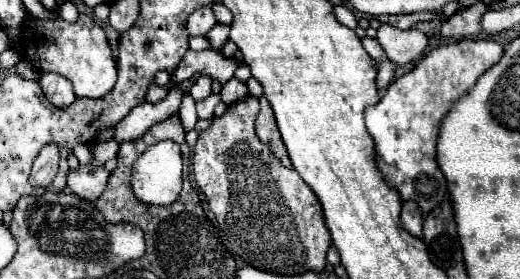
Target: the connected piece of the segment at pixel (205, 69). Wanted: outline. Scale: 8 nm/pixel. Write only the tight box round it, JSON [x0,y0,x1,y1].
[170,49,243,85]

